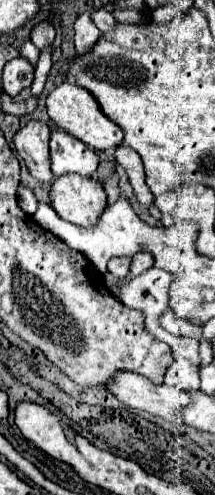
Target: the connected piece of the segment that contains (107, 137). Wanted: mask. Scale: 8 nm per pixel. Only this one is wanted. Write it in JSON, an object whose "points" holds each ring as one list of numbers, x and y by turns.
{"points":[[62,82,60,86,56,86,48,98,46,98,46,108,48,108,48,116,68,134,76,136,78,140,82,140,86,146,94,148,94,150,114,150,116,146,122,144,122,130,120,126,116,126,112,120,108,120,100,106,96,106,96,100,80,86,72,84,72,82]]}

